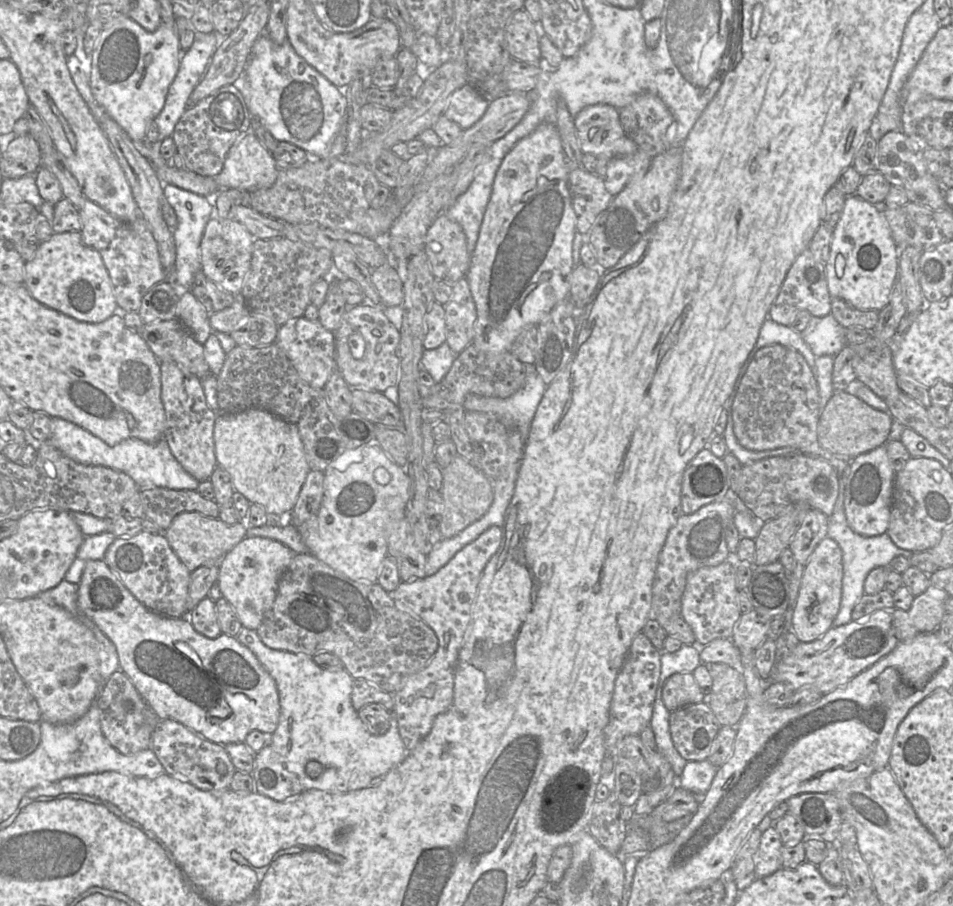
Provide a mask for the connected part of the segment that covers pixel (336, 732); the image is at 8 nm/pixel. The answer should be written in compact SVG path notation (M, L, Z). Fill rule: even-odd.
M259 635L246 643L245 636L239 640L258 658L276 682L280 700L280 719L269 743L283 759L287 768L295 773L304 791L322 790L332 794L343 794L370 786L372 779L387 775L405 760L408 750L401 738L396 716L390 710L390 728L386 734L375 736L365 727L352 704L354 678L344 668L328 670L318 666L313 657L305 653L272 649L266 646Z

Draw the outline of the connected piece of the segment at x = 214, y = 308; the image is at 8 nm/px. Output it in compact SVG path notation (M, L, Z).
M201 270L196 273L190 292L204 306L209 315L229 307L234 301L233 294L210 281Z

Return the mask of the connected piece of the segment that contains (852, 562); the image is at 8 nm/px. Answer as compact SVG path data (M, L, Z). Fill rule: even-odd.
M840 477L839 494L836 500L834 511L828 519L827 536L837 542L842 551L843 578L840 609L836 615L833 626L838 627L852 621L852 611L860 601L864 593L864 582L868 573L878 567L890 567L893 558L904 556L908 560L914 552L898 548L889 537L888 533L866 537L854 532L848 525L844 512L844 491L845 481Z

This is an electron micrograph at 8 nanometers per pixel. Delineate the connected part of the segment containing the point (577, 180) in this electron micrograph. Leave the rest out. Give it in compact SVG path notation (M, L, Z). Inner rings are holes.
M583 167L572 168L568 176L576 230L587 236L614 196L606 189L603 178Z

